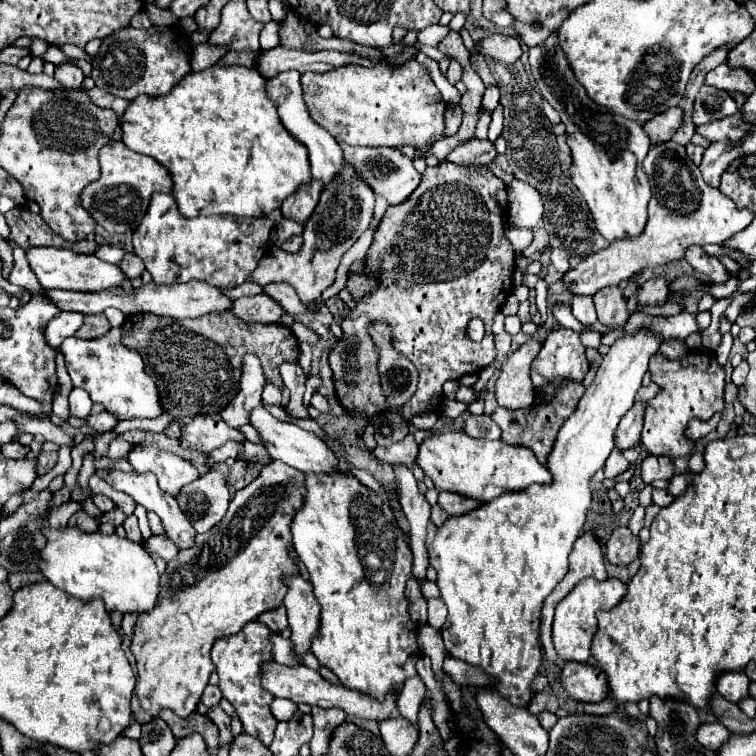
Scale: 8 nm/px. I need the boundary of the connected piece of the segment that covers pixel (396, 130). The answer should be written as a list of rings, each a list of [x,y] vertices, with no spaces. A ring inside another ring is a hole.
[[[407,61],[401,69],[387,65],[343,65],[343,69],[333,69],[329,73],[303,73],[303,99],[309,109],[309,115],[317,125],[327,129],[339,143],[347,145],[369,145],[369,147],[427,147],[439,139],[445,139],[445,109],[447,103],[441,97],[441,91],[433,83],[429,71],[413,61]]]

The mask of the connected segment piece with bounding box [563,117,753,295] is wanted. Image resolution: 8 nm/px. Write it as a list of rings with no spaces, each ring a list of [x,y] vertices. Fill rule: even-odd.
[[[683,117],[683,127],[677,129],[673,141],[665,141],[649,149],[643,161],[643,171],[649,177],[653,197],[649,201],[649,221],[645,231],[635,239],[615,241],[607,249],[589,255],[577,267],[569,269],[563,275],[563,287],[571,295],[593,295],[605,287],[619,285],[619,281],[633,277],[641,269],[663,267],[671,261],[681,261],[683,257],[695,271],[709,277],[711,283],[727,283],[731,279],[725,265],[717,257],[709,257],[701,247],[709,243],[723,243],[729,237],[733,237],[733,233],[743,231],[753,221],[753,213],[749,209],[739,211],[729,197],[725,197],[719,189],[703,181],[699,167],[687,159],[683,147],[691,141],[693,135],[695,135],[693,119]]]

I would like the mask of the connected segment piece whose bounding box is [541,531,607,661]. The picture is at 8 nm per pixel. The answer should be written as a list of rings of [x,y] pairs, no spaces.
[[[585,531],[573,545],[573,551],[569,555],[569,571],[563,577],[563,581],[557,585],[557,589],[553,589],[553,593],[545,599],[543,611],[541,611],[541,643],[543,643],[543,651],[545,657],[549,661],[557,661],[557,653],[553,649],[553,641],[551,641],[551,625],[553,625],[553,615],[555,615],[555,607],[559,605],[559,601],[569,595],[569,591],[583,579],[593,577],[597,581],[605,581],[607,579],[607,569],[605,569],[605,559],[603,559],[603,549],[599,543],[599,537],[595,535],[595,531]]]

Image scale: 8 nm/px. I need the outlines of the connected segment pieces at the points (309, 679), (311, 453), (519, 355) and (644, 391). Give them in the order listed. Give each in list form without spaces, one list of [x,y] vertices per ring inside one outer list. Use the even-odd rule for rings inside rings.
[[[267,661],[261,665],[261,685],[275,697],[285,697],[285,699],[291,699],[295,703],[309,703],[309,705],[319,705],[323,709],[329,709],[329,707],[339,707],[343,709],[347,715],[353,715],[353,717],[363,717],[363,719],[375,719],[375,721],[381,721],[381,719],[387,719],[393,709],[395,709],[395,693],[389,693],[385,697],[383,703],[377,703],[375,699],[367,697],[367,695],[361,695],[353,689],[347,689],[343,685],[331,685],[329,681],[325,681],[319,671],[313,671],[305,665],[295,665],[295,667],[287,667],[287,665],[279,665],[275,661]]]
[[[259,405],[257,409],[251,411],[251,425],[263,435],[265,439],[265,447],[269,451],[269,455],[273,459],[279,459],[295,469],[301,469],[305,473],[317,473],[317,475],[329,475],[329,473],[343,473],[341,465],[339,465],[339,457],[333,453],[331,447],[327,447],[325,441],[321,441],[317,435],[297,427],[295,423],[283,423],[277,421],[263,405]]]
[[[529,339],[521,345],[501,367],[501,375],[495,383],[497,403],[505,409],[527,409],[535,401],[535,389],[531,385],[531,363],[541,351],[541,341]]]
[[[653,382],[646,387],[642,386],[637,392],[637,395],[635,396],[635,402],[637,401],[647,402],[649,399],[655,397],[658,392],[659,386]]]

